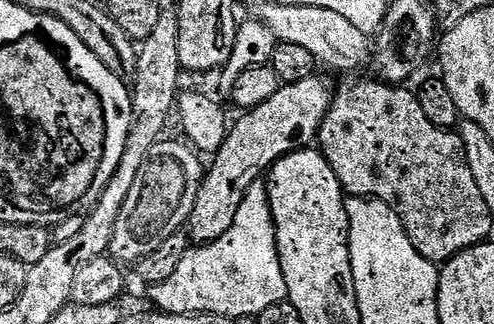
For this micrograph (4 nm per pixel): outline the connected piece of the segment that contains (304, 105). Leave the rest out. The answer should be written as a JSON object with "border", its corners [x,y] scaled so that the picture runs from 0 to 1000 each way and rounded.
{"border":[[[648,235],[585,253],[569,262],[547,309],[488,349],[488,364],[468,380],[449,457],[441,457],[427,491],[429,512],[425,500],[419,515],[401,617],[393,617],[393,654],[381,670],[377,719],[391,750],[431,747],[466,716],[466,691],[474,691],[474,667],[482,667],[482,642],[506,568],[532,552],[565,488],[593,463],[630,454],[646,429],[648,389],[672,327],[674,299],[674,269],[664,269]]]}

